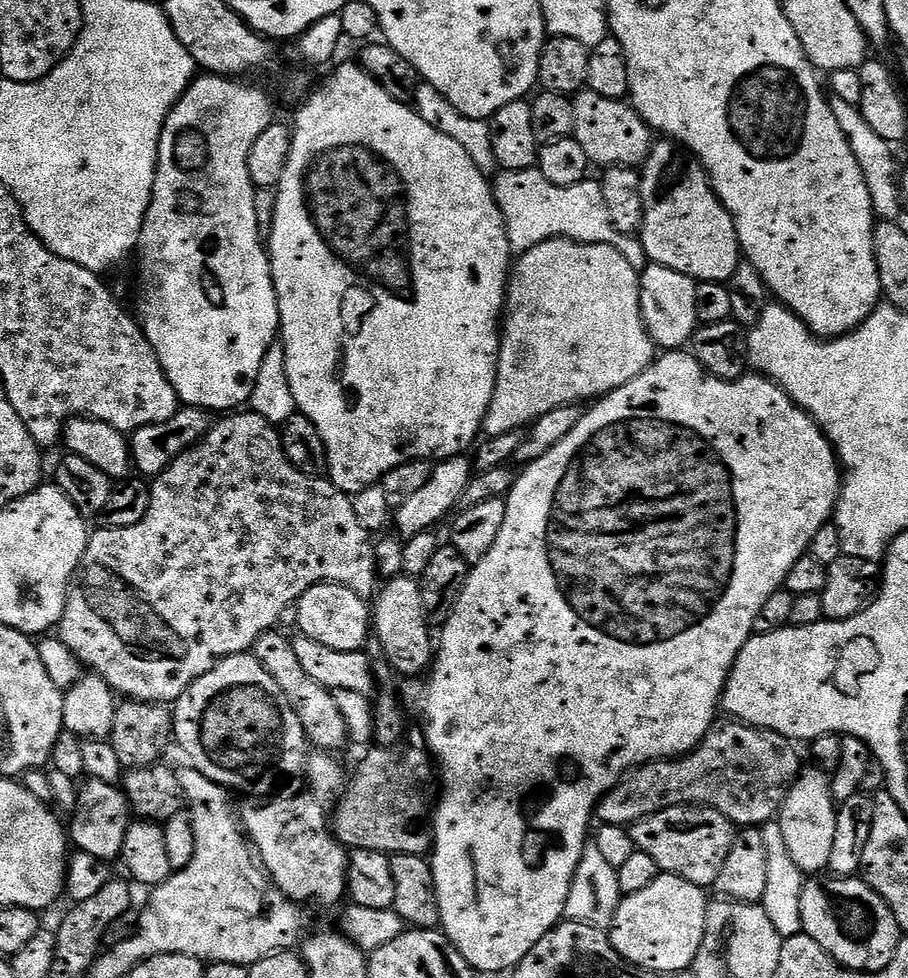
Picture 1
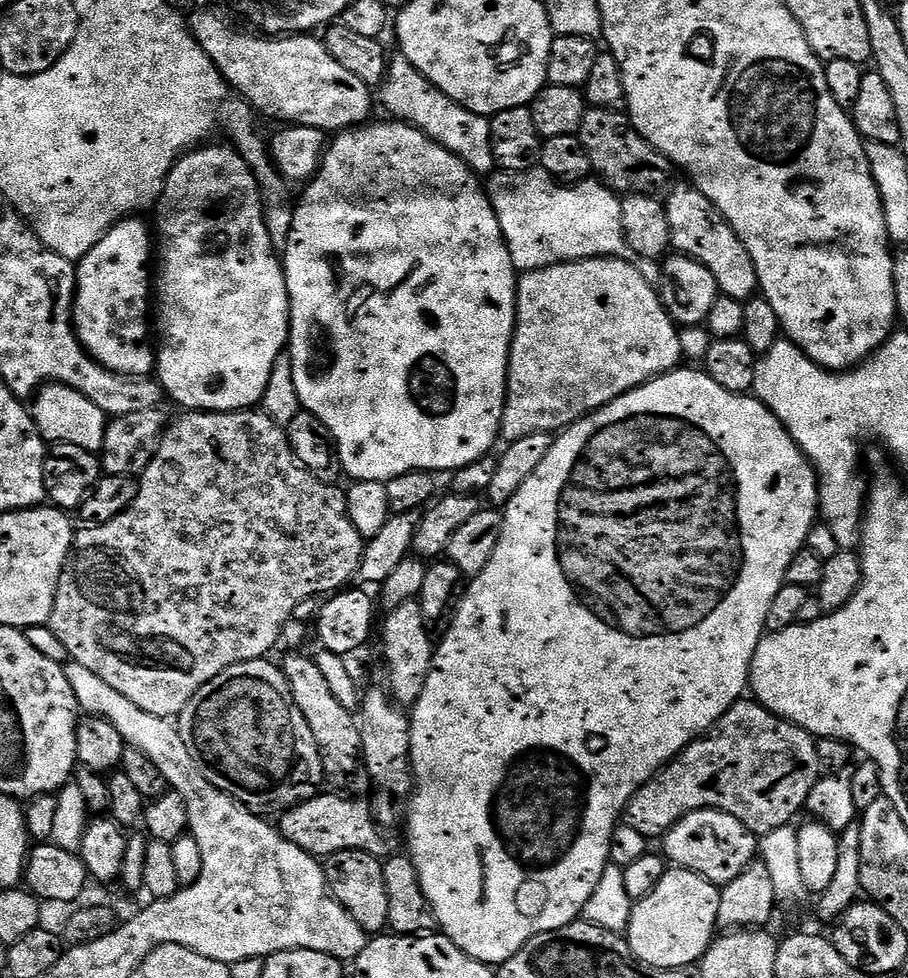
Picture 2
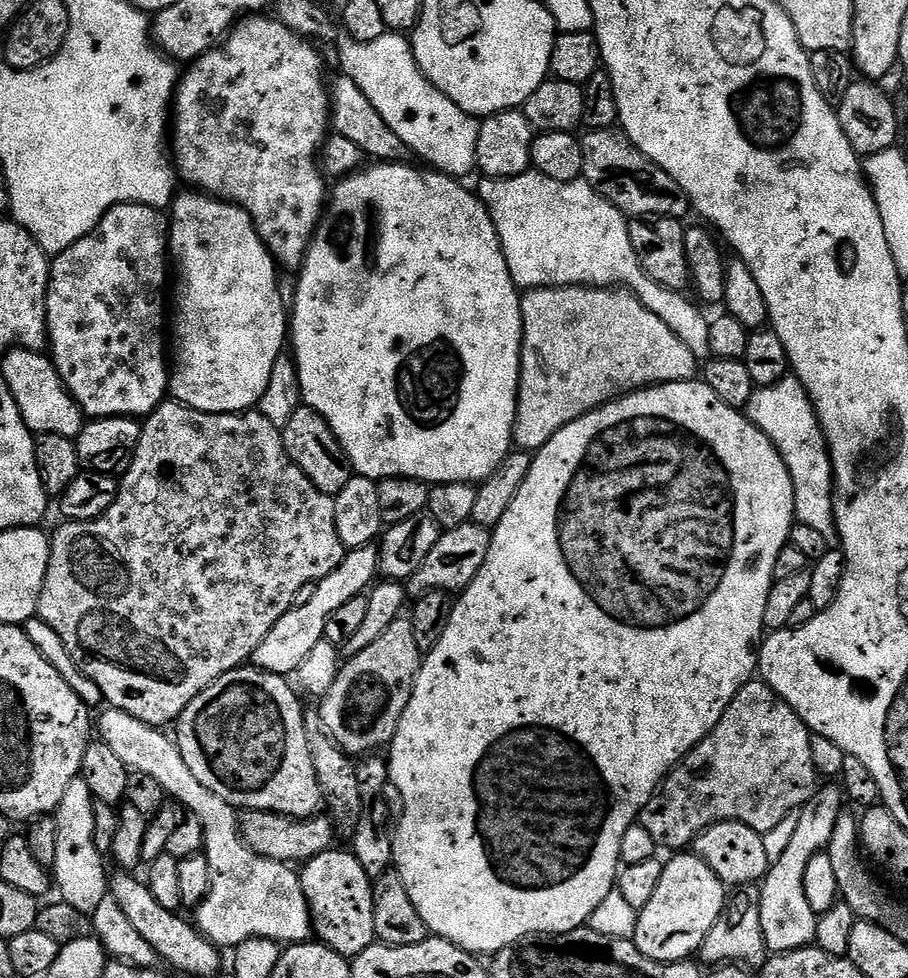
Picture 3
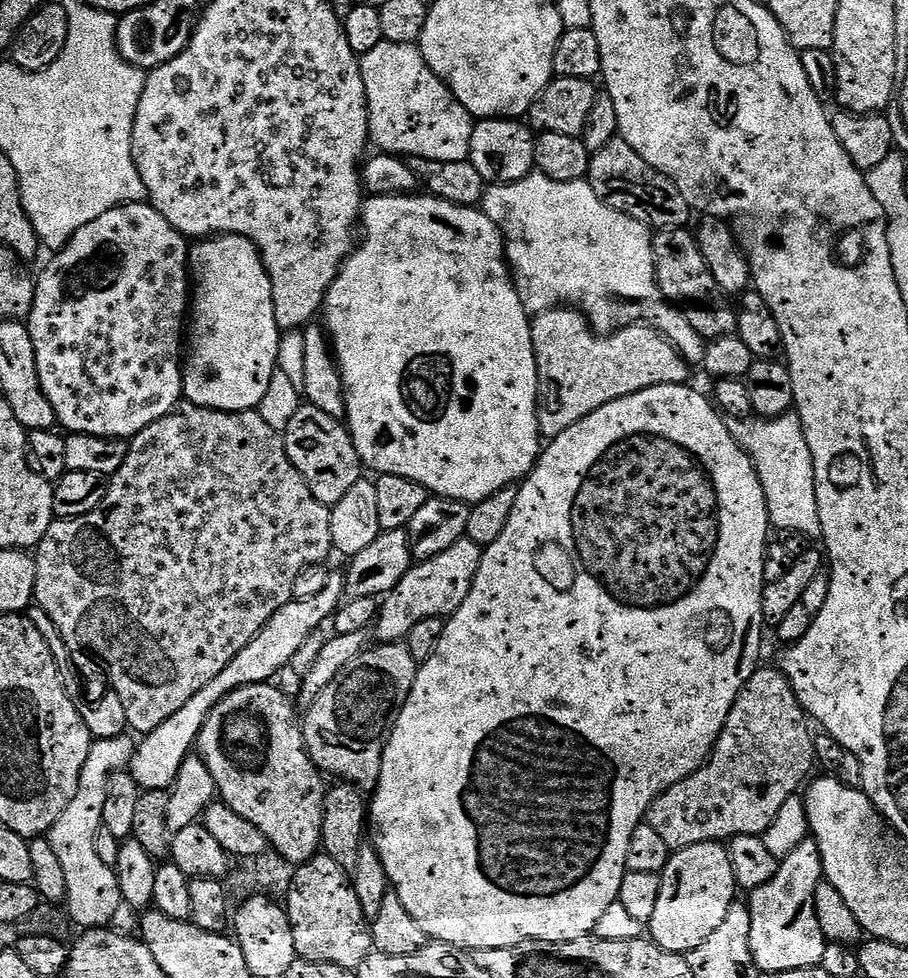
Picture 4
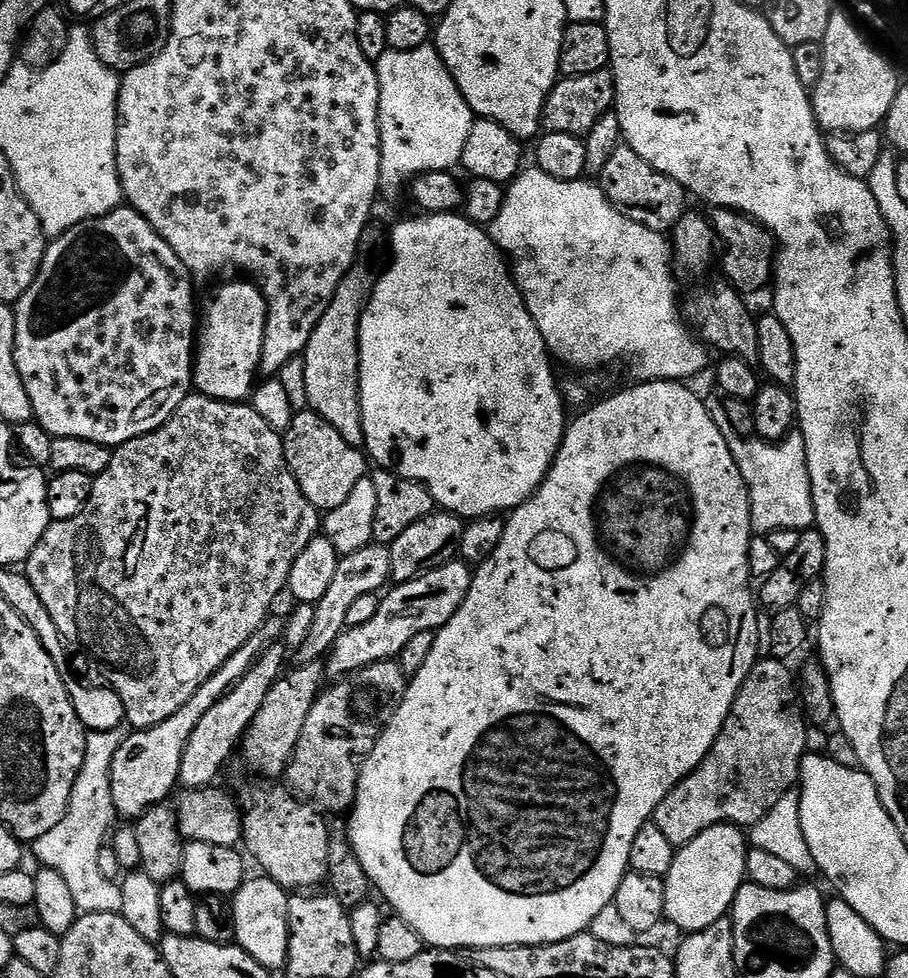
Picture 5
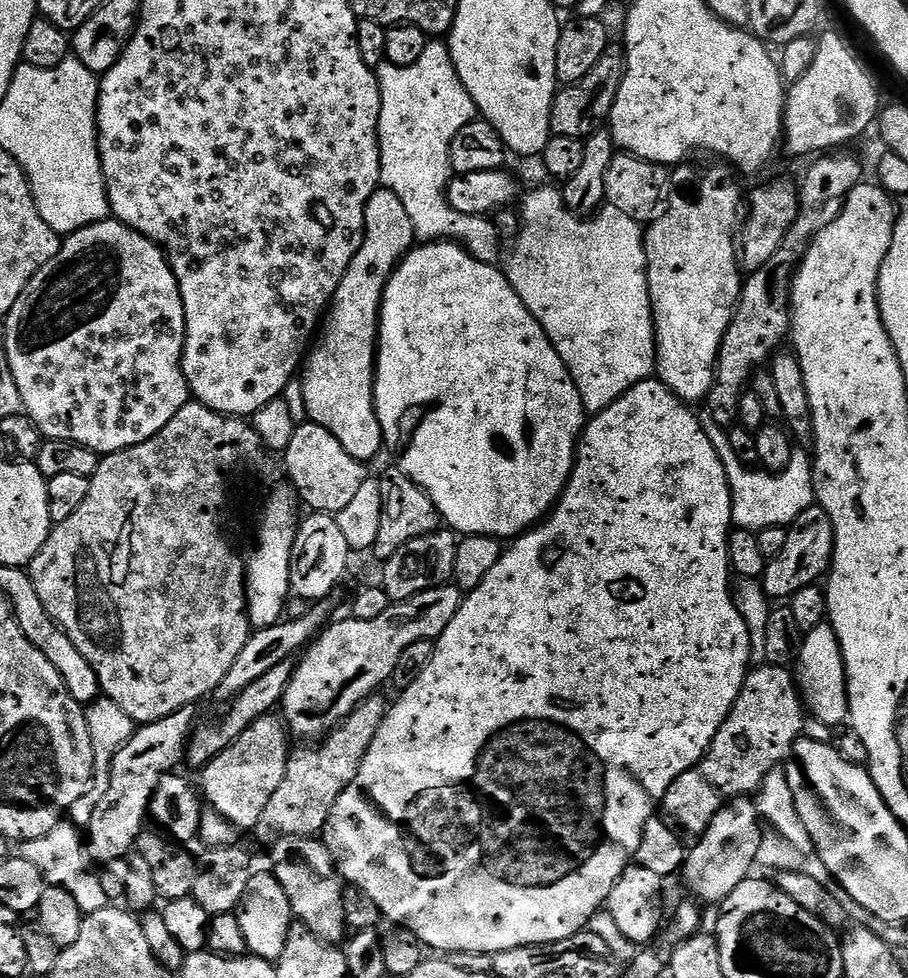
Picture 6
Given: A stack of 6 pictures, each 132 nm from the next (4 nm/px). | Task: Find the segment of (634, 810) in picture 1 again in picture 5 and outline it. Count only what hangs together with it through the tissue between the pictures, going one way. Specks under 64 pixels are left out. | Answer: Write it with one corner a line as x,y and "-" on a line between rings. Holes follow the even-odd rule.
775,658
757,659
756,665
750,670
746,682
734,698
734,706
703,762
696,767
674,790
662,798
656,811
654,822
662,834
676,849
694,842
702,830
710,830
710,826
734,824
751,826
762,822
766,814
800,779
800,764
808,752
808,729
810,727
803,707
800,703
798,680
788,669
785,661

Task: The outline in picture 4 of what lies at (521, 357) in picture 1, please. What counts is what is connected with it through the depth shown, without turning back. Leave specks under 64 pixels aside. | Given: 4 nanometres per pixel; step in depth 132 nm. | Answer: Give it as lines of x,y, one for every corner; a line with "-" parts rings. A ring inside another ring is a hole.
563,306
552,308
549,312
537,312
531,317
534,358
538,362
538,382
540,383
540,406
537,408
540,435
551,438
570,430
574,422
582,422
586,414
594,414
606,402
638,394
638,390
650,390
650,386
667,384
688,384
688,364
679,352
677,345
662,332
644,322
633,322
614,332
601,334
592,329
592,325
582,312

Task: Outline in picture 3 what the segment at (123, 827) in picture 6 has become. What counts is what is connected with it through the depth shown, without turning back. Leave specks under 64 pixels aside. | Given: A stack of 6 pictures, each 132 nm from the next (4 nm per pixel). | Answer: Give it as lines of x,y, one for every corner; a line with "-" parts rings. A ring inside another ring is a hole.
369,546
345,551
339,566
329,576
322,578
320,583
316,585
314,598
310,598
310,602
307,602
306,606
292,607
289,612
282,614
282,618
278,618
278,622
274,622
274,626
266,634
266,638
262,638
262,646
258,646
254,650
251,663
264,672
269,672
275,676
291,677
302,666
302,662
306,662
306,657
310,655
310,650
314,650
314,646
318,646
318,642
324,639
326,622
330,618
330,614
334,614
334,610
339,610
345,602
350,602
350,598
365,595
373,587
379,572
380,553
375,547

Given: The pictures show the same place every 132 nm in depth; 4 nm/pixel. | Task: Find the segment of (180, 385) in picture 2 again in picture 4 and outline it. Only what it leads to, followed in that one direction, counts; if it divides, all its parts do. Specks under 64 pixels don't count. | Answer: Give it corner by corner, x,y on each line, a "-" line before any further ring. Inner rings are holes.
210,236
197,239
189,247
188,266
192,285
190,288
190,319
186,324
186,355
182,360
184,369
183,399
189,404
197,404
200,408
213,408
223,412
251,412
259,409
262,398
270,387
270,378
274,378
274,374
277,371
276,359
278,358
282,335
282,329
278,326
276,315
274,314
274,290
270,286
268,271
262,262
260,252
254,246
254,242
250,242
241,236

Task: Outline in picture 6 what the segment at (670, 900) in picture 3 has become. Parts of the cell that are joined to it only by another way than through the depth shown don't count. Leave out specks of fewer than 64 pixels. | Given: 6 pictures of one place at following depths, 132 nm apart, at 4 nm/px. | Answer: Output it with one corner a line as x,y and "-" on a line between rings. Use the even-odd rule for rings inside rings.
739,796
737,800
732,800
726,806
722,806
722,810
718,810
718,814
714,814
706,834
702,834
700,839
687,849
682,877
684,876
685,886
693,892
692,896
697,901
705,900
706,903
716,906
725,900
743,880
749,879
753,875
752,867
755,869
758,864
758,850
762,846
763,833
760,810
755,799

